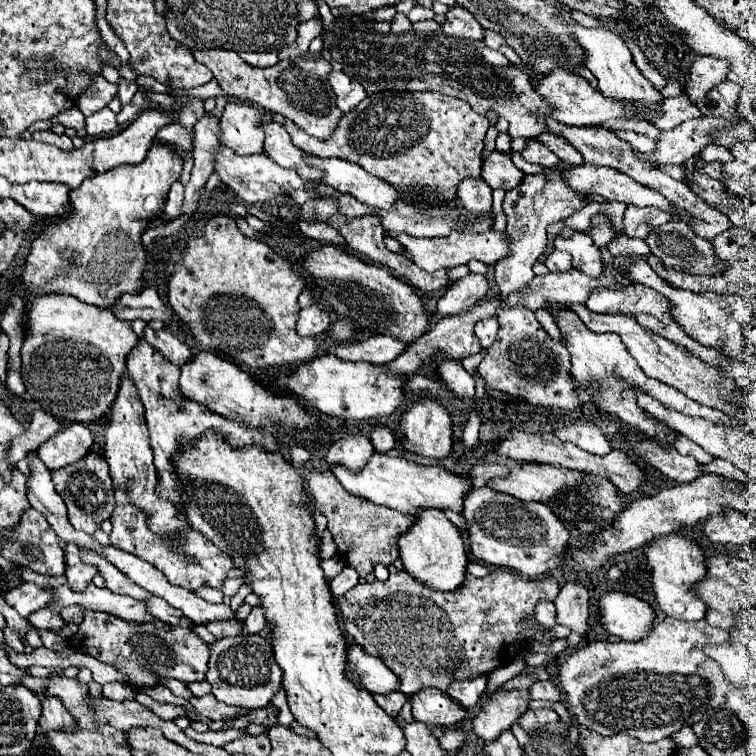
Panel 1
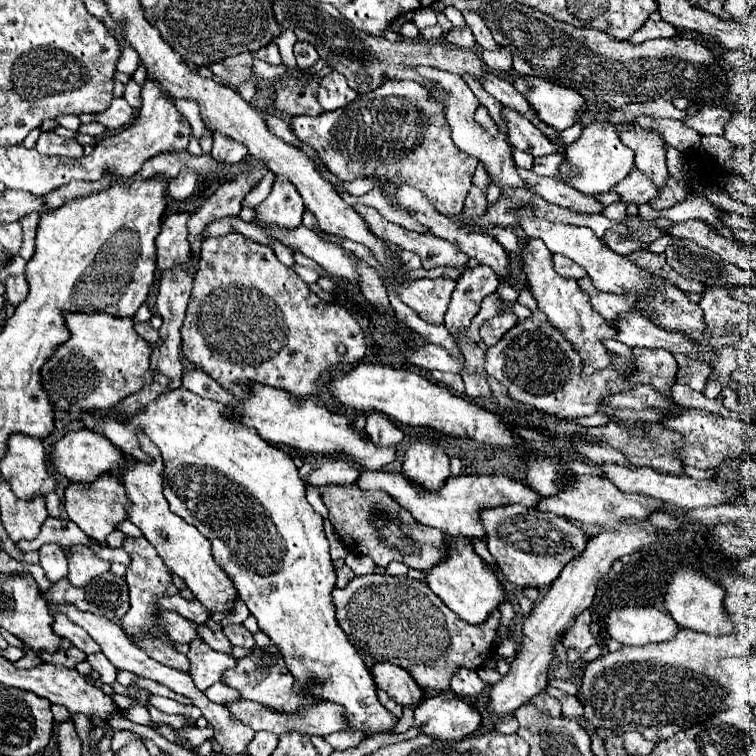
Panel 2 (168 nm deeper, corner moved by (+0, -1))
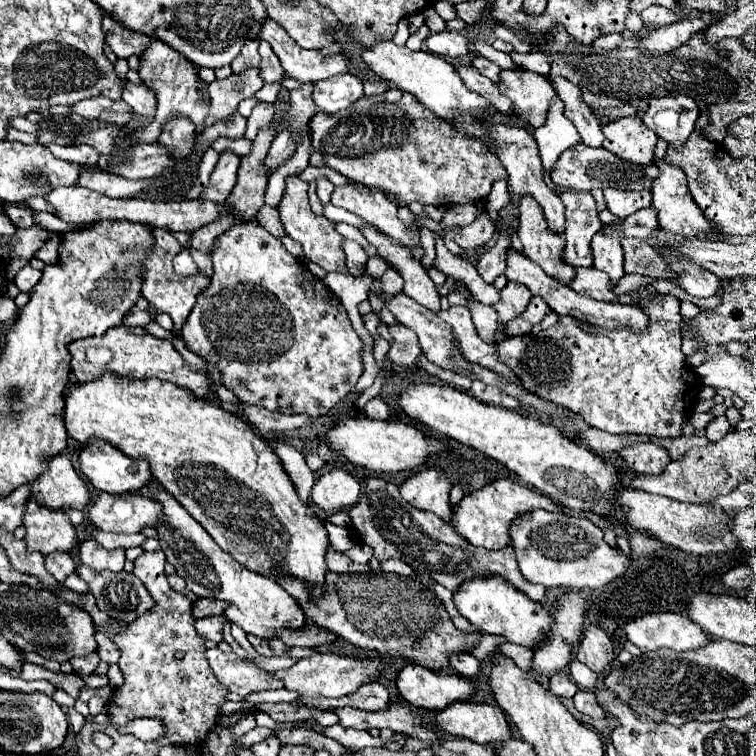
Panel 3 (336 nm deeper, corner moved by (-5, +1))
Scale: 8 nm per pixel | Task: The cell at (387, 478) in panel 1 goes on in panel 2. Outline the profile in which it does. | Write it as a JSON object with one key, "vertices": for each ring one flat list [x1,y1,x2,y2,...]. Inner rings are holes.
{"vertices":[[364,468,360,472,360,478,356,480,356,486,362,490,384,490,390,496,394,496,394,500,398,500,398,504,402,504,402,508,406,508,420,524,438,528,448,536,466,536,466,538,484,538,484,528,478,518,478,512,482,508,504,506,514,502,534,506,540,500,540,496,532,492,526,484,512,480,508,476,478,476,478,474,450,476,438,492,426,492,424,488,410,484,410,480,406,480,406,476,402,476,400,472]]}

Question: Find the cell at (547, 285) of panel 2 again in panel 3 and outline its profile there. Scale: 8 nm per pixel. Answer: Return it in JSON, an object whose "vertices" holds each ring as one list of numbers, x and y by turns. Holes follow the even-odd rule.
{"vertices":[[521,198,519,202,519,230,517,230,525,256,539,264,549,276,557,278,561,284,569,284,575,276,575,268,563,262,565,238,551,234,547,230,547,218,533,198]]}

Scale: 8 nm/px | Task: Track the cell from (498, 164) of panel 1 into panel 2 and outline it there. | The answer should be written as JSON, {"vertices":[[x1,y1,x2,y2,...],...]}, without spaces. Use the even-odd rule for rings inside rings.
{"vertices":[[516,166,516,168,518,168,518,174,522,176,522,182,526,184,526,188,530,188,534,194,540,194,544,200,564,206,574,212,582,212,582,214,602,214,604,206,596,198,576,192,574,188,570,188,568,184,564,184,560,180,538,176,536,172,520,168,520,166]]}

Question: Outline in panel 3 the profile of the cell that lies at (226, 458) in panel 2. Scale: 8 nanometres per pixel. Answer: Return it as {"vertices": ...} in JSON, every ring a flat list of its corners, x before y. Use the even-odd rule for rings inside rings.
{"vertices":[[103,374,97,380,83,384,75,382,69,386,65,392,63,422,67,434,77,444,87,444,91,438,101,438,125,456,147,460,153,476,163,484,163,488,171,492,173,498,211,534,211,538,247,570,265,576,291,574,315,584,317,596,323,594,327,572,325,554,329,548,327,530,313,514,313,508,299,500,295,486,277,454,243,418,207,400,193,398,187,390,181,390,173,382]]}

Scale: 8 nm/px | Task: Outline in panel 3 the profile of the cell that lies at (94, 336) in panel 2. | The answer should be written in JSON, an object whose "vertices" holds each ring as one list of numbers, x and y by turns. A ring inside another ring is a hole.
{"vertices":[[115,326,103,336,93,336,87,340,77,340,67,344,71,354,71,370,77,382,89,382,101,378,105,372,115,376,133,376,133,378,159,378,177,384,179,388,189,390,195,398,205,398,211,390,211,382,205,372,193,370,185,364,183,356,173,348,169,340,161,340,145,332,143,328]]}

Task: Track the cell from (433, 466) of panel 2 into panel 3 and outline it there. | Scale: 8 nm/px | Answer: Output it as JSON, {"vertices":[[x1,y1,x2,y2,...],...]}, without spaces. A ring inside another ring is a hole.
{"vertices":[[427,468,423,472,413,474,401,486,401,496,415,508,427,510,443,518,445,522,451,520,451,504,449,504,449,478,437,470]]}

